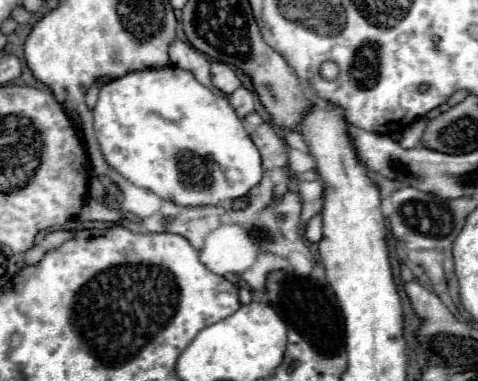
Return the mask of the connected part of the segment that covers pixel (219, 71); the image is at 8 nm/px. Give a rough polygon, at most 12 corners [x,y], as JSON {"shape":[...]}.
{"shape":[[226,63],[210,65],[214,89],[224,95],[240,87],[240,79]]}

